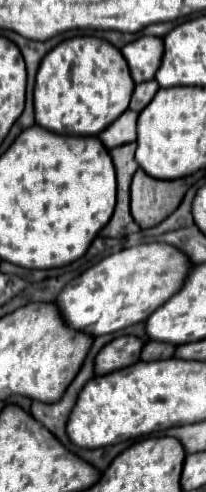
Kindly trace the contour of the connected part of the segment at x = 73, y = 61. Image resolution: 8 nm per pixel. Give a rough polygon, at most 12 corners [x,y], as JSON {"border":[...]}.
{"border":[[107,40],[55,46],[35,80],[35,120],[95,136],[135,82]]}

